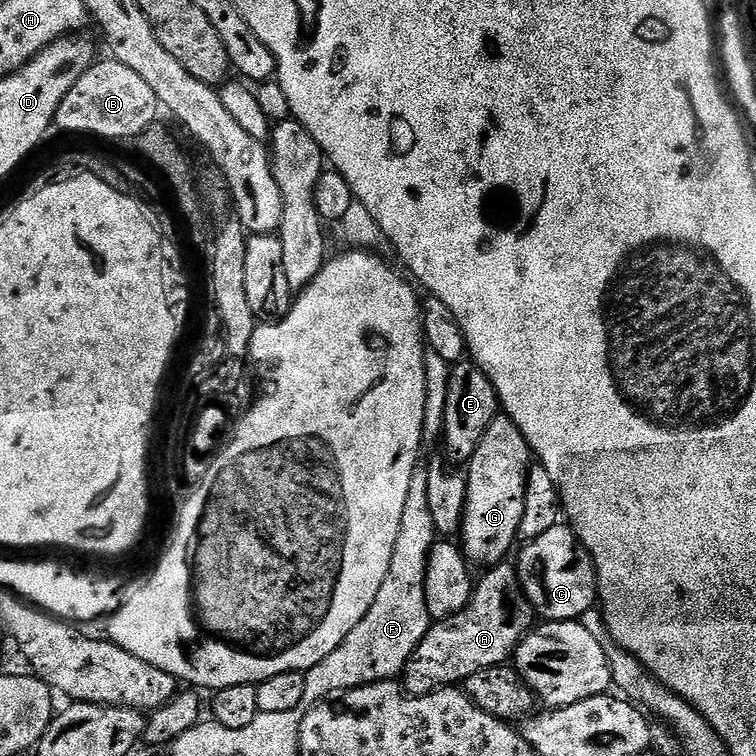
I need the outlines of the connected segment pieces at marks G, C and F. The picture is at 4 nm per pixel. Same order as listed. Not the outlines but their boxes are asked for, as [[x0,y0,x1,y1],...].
[[458,415,534,566],[518,523,598,621],[304,463,438,705]]

